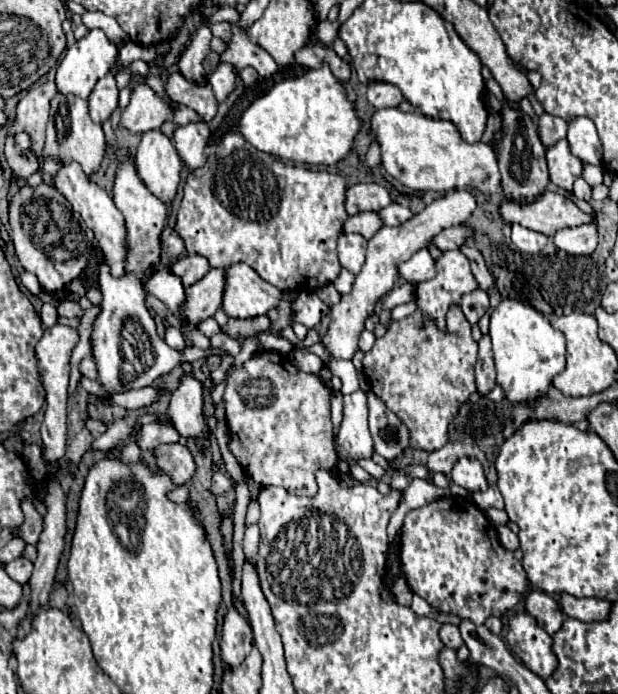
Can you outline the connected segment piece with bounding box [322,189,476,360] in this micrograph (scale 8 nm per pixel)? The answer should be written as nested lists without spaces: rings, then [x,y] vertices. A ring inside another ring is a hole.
[[[458,190],[448,192],[444,198],[438,198],[430,206],[426,206],[420,214],[412,216],[404,224],[398,224],[394,228],[380,228],[370,240],[368,240],[368,254],[366,262],[356,276],[352,290],[348,294],[342,294],[340,302],[330,308],[330,326],[326,334],[322,336],[322,344],[326,352],[336,360],[350,360],[354,352],[358,350],[358,336],[364,330],[364,320],[374,312],[374,306],[378,300],[388,294],[398,280],[398,264],[406,262],[412,254],[416,254],[420,248],[426,248],[430,238],[438,234],[442,228],[450,228],[456,224],[462,224],[476,208],[476,200],[471,190]]]

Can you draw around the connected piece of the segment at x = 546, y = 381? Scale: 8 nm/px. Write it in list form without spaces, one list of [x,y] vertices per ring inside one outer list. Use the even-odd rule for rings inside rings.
[[[504,298],[490,314],[490,338],[496,364],[496,384],[512,404],[530,404],[544,396],[556,374],[566,366],[564,334],[556,332],[548,318],[528,304]]]

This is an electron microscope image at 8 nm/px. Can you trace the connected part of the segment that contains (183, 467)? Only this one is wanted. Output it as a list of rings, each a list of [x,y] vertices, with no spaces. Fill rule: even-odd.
[[[160,444],[154,448],[154,456],[158,470],[166,472],[174,484],[190,484],[194,476],[194,458],[184,444]]]

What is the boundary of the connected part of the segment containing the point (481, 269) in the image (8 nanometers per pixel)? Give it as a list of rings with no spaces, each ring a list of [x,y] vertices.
[[[464,246],[464,248],[460,248],[460,250],[474,262],[474,280],[478,282],[480,290],[490,292],[490,290],[494,288],[494,276],[492,276],[492,272],[486,268],[486,262],[484,262],[482,254],[480,254],[478,250],[474,250],[474,248],[468,248],[468,246]]]

